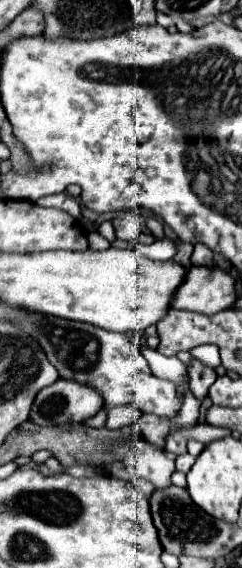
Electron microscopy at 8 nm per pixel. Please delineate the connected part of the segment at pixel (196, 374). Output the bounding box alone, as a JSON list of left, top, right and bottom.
[186,359,218,399]

